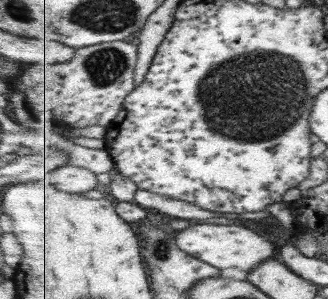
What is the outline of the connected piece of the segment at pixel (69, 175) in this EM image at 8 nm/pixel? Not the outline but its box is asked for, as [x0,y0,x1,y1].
[34,164,100,193]

